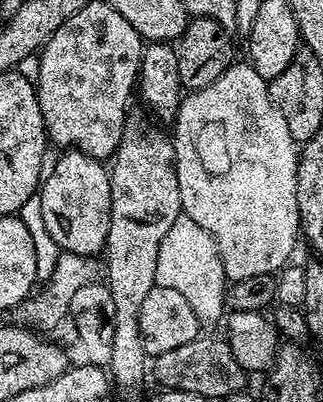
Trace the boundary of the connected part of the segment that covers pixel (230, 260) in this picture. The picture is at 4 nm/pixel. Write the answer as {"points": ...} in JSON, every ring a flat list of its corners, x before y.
{"points":[[237,60,232,66,215,80,212,88,207,90,195,90,186,93,182,97,177,117,171,123,171,137,173,139,173,163,177,166,177,179,179,180,179,196,184,217,195,220,199,228,203,228,213,237,219,248,219,256,223,260,225,276,229,282,242,282,251,280,255,276,264,274,276,275,290,261,293,249,299,243,299,204,295,204,295,176,297,175,297,159,299,157,299,143,291,136,291,128,287,128,287,120,283,120,283,112,275,108,275,104,269,95,269,82,248,61]]}

